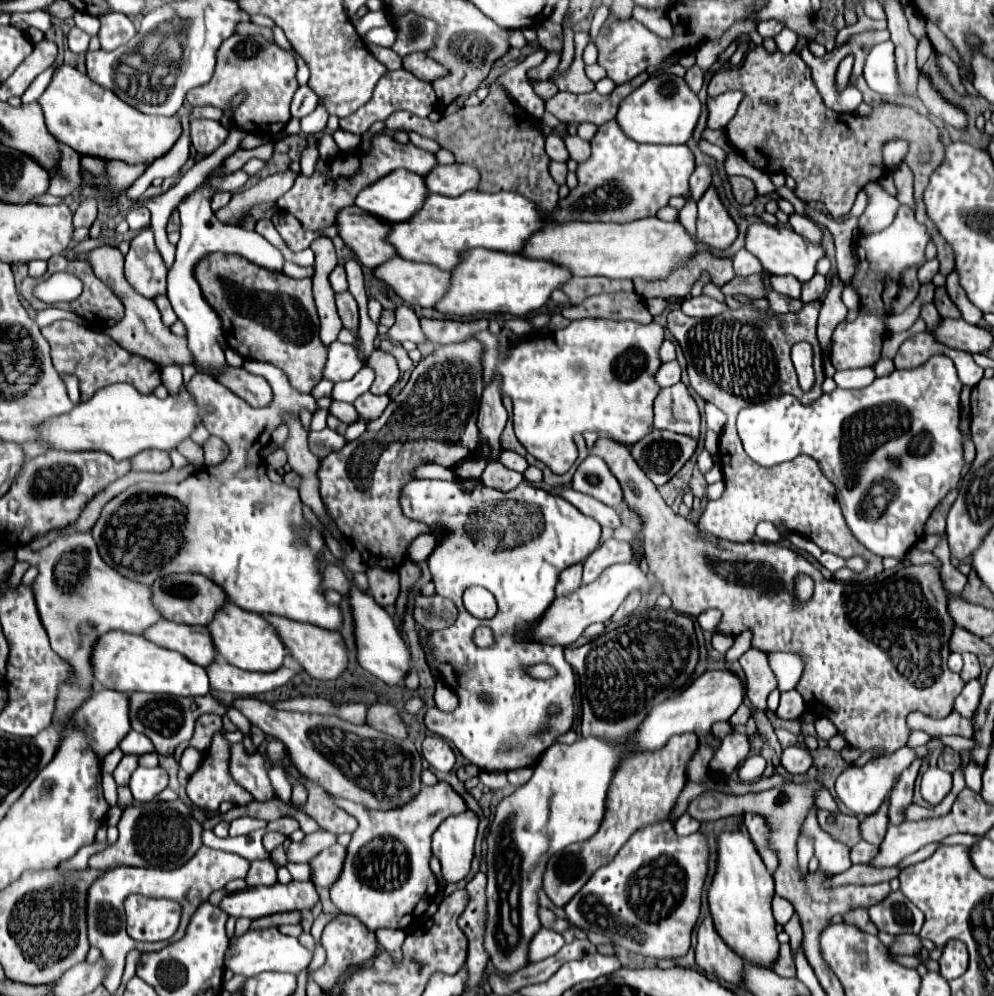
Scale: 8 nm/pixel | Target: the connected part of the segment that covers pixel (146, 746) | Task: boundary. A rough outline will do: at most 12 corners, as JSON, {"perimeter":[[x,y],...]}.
{"perimeter":[[134,730],[120,742],[124,754],[154,752],[154,744]]}

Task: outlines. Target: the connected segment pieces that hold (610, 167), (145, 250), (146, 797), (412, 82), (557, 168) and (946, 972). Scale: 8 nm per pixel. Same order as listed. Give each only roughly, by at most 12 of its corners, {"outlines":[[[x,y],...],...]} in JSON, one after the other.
{"outlines":[[[598,126],[554,222],[632,222],[684,196],[688,146],[638,144]],[[152,230],[126,254],[126,280],[154,300],[166,294],[166,272]],[[136,768],[130,790],[136,802],[154,800],[168,786],[168,772]],[[386,72],[368,104],[340,120],[362,136],[396,110],[428,118],[438,106],[430,82]],[[562,162],[550,164],[550,174],[558,186],[566,184],[568,168]],[[950,940],[940,956],[940,974],[946,980],[962,976],[968,952],[960,940]]]}

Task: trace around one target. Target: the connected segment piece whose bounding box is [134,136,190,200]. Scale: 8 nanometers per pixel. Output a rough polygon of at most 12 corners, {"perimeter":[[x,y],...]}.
{"perimeter":[[180,136],[174,148],[154,160],[134,182],[138,200],[154,178],[180,172],[190,156],[190,138]]}

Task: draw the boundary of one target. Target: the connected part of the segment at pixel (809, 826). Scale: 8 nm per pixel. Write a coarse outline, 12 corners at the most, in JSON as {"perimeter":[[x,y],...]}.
{"perimeter":[[816,808],[800,832],[814,838],[814,856],[828,876],[852,866],[848,846],[818,826]]}

